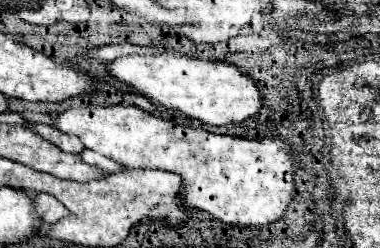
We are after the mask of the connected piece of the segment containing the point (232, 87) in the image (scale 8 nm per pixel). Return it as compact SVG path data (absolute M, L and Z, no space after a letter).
M123 55L105 63L105 71L133 87L143 97L163 105L165 109L179 111L191 119L209 125L241 123L261 107L261 95L255 83L243 75L235 65L221 61L191 59L185 55Z

